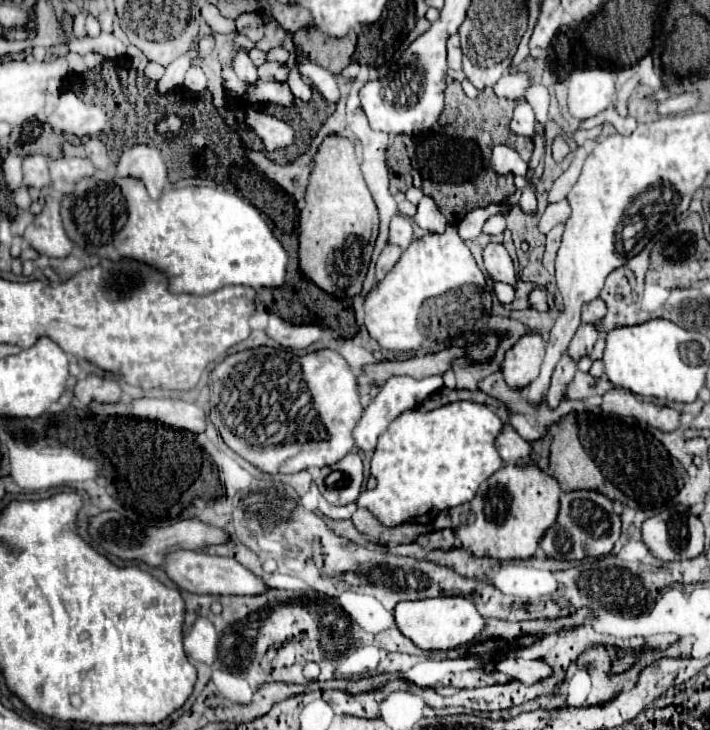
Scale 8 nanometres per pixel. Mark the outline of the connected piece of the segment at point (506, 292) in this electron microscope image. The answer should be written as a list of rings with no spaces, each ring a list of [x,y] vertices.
[[[494,280],[492,284],[494,284],[494,294],[496,294],[496,298],[498,298],[502,304],[514,300],[514,288],[512,288],[512,286],[508,286],[508,284],[504,284],[504,282],[496,282],[496,280]]]

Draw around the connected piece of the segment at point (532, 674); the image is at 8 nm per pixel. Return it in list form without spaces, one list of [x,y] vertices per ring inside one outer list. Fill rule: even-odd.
[[[514,654],[498,660],[494,668],[512,680],[520,680],[522,684],[534,684],[552,674],[552,670],[542,660],[524,660]]]

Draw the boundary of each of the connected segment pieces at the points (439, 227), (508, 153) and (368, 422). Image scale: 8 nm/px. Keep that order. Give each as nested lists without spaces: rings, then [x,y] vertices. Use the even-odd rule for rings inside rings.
[[[424,196],[420,200],[414,220],[420,228],[424,228],[428,232],[434,232],[434,234],[442,234],[448,228],[448,220],[442,216],[442,212],[436,208],[432,198],[428,198],[428,196]]]
[[[494,146],[492,148],[492,156],[490,156],[490,168],[500,174],[512,174],[512,176],[526,176],[528,164],[520,158],[520,154],[514,148],[508,146]]]
[[[392,376],[388,378],[388,382],[380,388],[380,392],[372,398],[372,402],[364,408],[362,412],[362,418],[360,422],[354,426],[354,442],[356,442],[356,448],[358,450],[374,450],[376,448],[376,440],[378,436],[384,432],[384,428],[402,412],[406,410],[414,410],[418,408],[430,394],[438,392],[442,388],[442,376],[428,376],[428,378],[422,378],[422,380],[416,380],[412,376]]]

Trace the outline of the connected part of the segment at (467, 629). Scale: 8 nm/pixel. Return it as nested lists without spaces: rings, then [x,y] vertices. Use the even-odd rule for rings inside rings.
[[[460,596],[398,602],[394,610],[394,620],[398,630],[422,650],[448,650],[448,648],[470,644],[476,640],[476,634],[484,628],[484,618],[476,612],[474,604]]]

